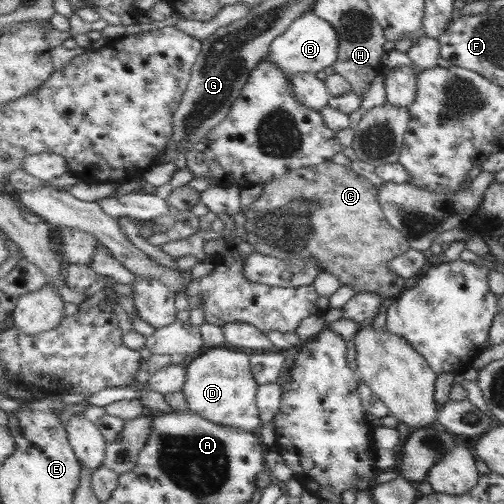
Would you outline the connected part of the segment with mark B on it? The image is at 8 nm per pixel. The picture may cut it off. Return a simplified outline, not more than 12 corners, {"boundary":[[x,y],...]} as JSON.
{"boundary":[[312,11],[267,56],[289,76],[340,57],[337,30]]}

